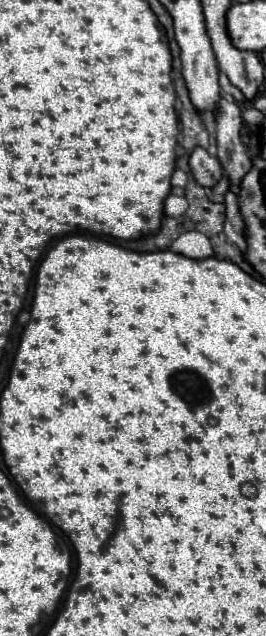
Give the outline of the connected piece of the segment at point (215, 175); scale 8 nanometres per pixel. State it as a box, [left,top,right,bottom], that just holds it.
[190,147,222,187]

